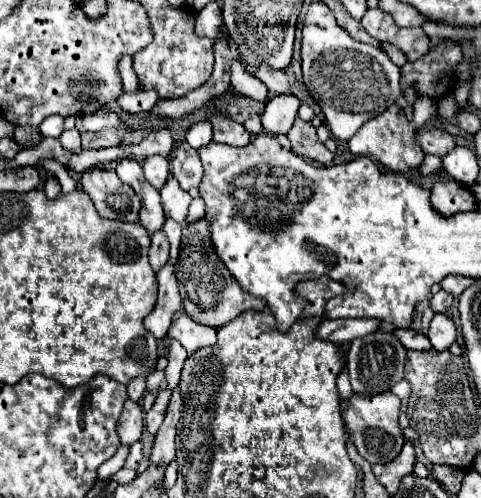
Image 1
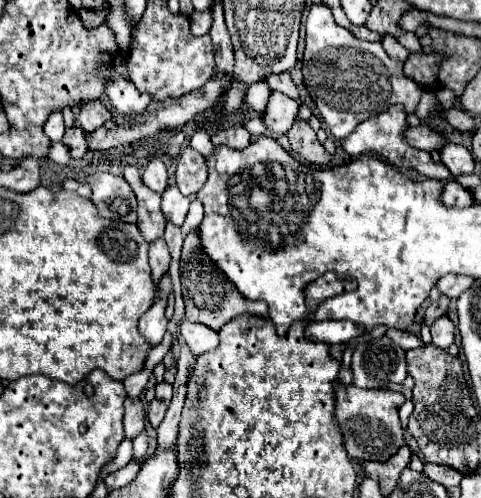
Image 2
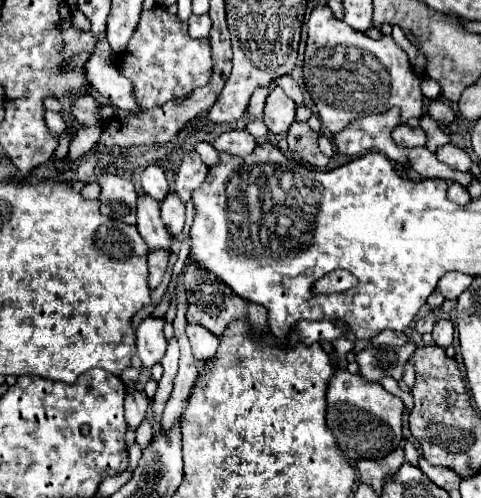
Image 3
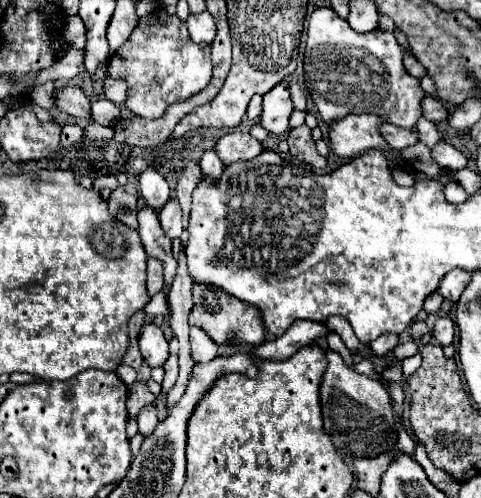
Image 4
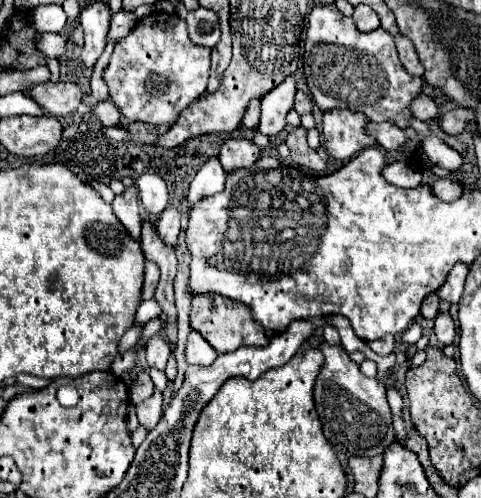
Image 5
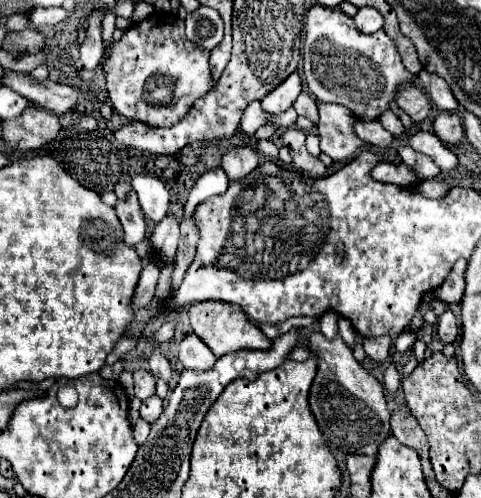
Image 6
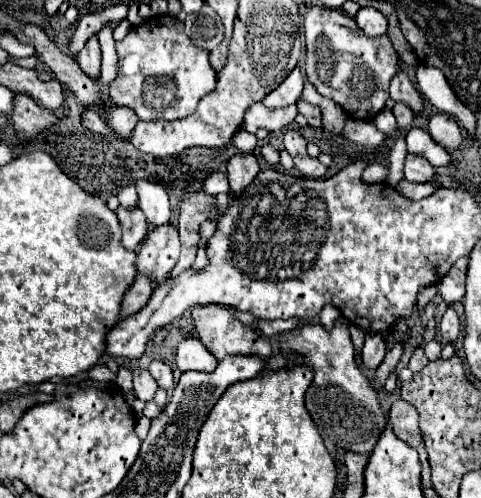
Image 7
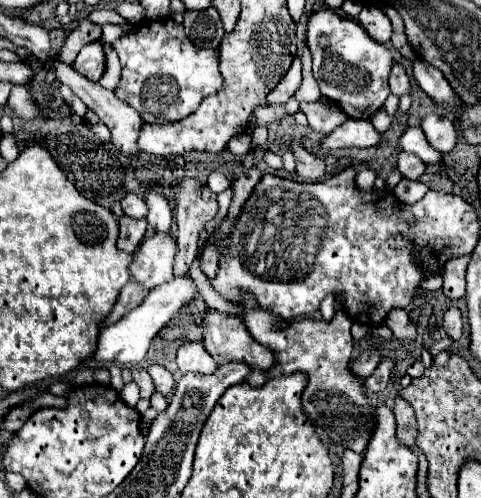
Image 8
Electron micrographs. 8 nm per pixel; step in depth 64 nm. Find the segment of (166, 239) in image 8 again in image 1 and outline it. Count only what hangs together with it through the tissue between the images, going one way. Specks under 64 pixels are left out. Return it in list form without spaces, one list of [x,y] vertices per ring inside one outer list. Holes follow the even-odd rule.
[[[174,176],[168,178],[168,184],[164,184],[164,188],[160,190],[160,194],[162,194],[162,206],[164,206],[166,218],[172,218],[172,220],[176,220],[178,224],[184,224],[188,206],[190,206],[190,202],[192,202],[190,194],[184,192],[184,190],[178,186],[178,182],[174,180]]]

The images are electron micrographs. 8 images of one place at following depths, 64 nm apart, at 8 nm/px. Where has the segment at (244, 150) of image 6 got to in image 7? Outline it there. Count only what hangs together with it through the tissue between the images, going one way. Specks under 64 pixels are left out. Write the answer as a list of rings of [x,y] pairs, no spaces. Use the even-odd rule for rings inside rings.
[[[248,154],[248,156],[234,156],[228,162],[228,180],[230,180],[230,192],[232,194],[242,194],[246,190],[246,186],[250,186],[250,182],[256,178],[256,174],[260,172],[258,160],[256,156]]]

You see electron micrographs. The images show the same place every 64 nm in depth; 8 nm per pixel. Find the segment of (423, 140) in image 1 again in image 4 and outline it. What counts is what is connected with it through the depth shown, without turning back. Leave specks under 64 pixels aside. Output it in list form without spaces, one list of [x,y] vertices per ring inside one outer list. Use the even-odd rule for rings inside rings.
[[[384,122],[380,126],[380,132],[382,132],[384,140],[388,142],[388,146],[396,148],[396,150],[404,150],[404,148],[408,148],[408,146],[418,142],[418,134],[414,130],[406,130],[406,128],[388,124],[388,122]]]

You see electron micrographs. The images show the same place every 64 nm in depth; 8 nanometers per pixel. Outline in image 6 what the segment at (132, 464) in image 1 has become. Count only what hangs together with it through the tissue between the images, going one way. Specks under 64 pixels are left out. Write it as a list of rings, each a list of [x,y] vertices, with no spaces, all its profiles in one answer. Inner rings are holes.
[[[152,396],[152,398],[142,402],[142,406],[140,406],[140,418],[148,420],[148,422],[154,422],[160,414],[162,414],[162,400],[158,396]]]

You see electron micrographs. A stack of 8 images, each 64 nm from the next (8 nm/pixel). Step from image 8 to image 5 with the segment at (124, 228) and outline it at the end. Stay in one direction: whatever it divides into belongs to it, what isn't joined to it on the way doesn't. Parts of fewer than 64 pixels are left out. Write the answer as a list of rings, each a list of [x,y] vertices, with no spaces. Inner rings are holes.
[[[134,186],[126,188],[124,194],[116,196],[112,202],[114,214],[118,216],[118,220],[124,224],[124,228],[128,230],[130,238],[140,240],[140,232],[142,232],[142,216],[140,216],[140,206],[138,206],[138,192]]]

